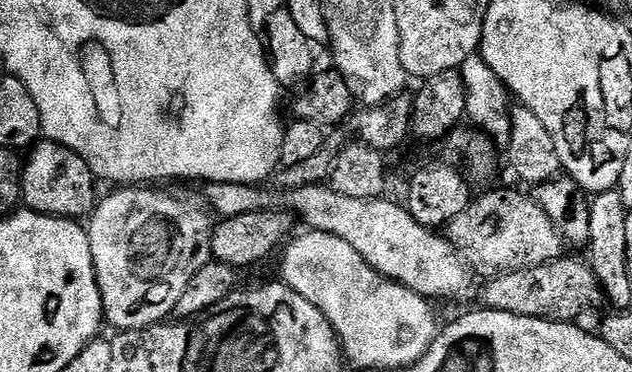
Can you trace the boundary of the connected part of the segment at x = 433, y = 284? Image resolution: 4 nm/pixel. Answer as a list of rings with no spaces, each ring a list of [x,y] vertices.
[[[231,182],[206,183],[204,188],[209,195],[208,207],[221,218],[277,210],[284,205],[300,223],[302,220],[306,224],[306,229],[343,238],[347,246],[355,246],[355,254],[364,258],[376,272],[434,301],[444,296],[461,296],[473,284],[474,273],[458,254],[457,247],[440,231],[415,222],[404,203],[396,204],[390,198],[347,198],[347,194],[339,194],[325,182],[278,193],[264,192],[266,189],[261,186]]]

